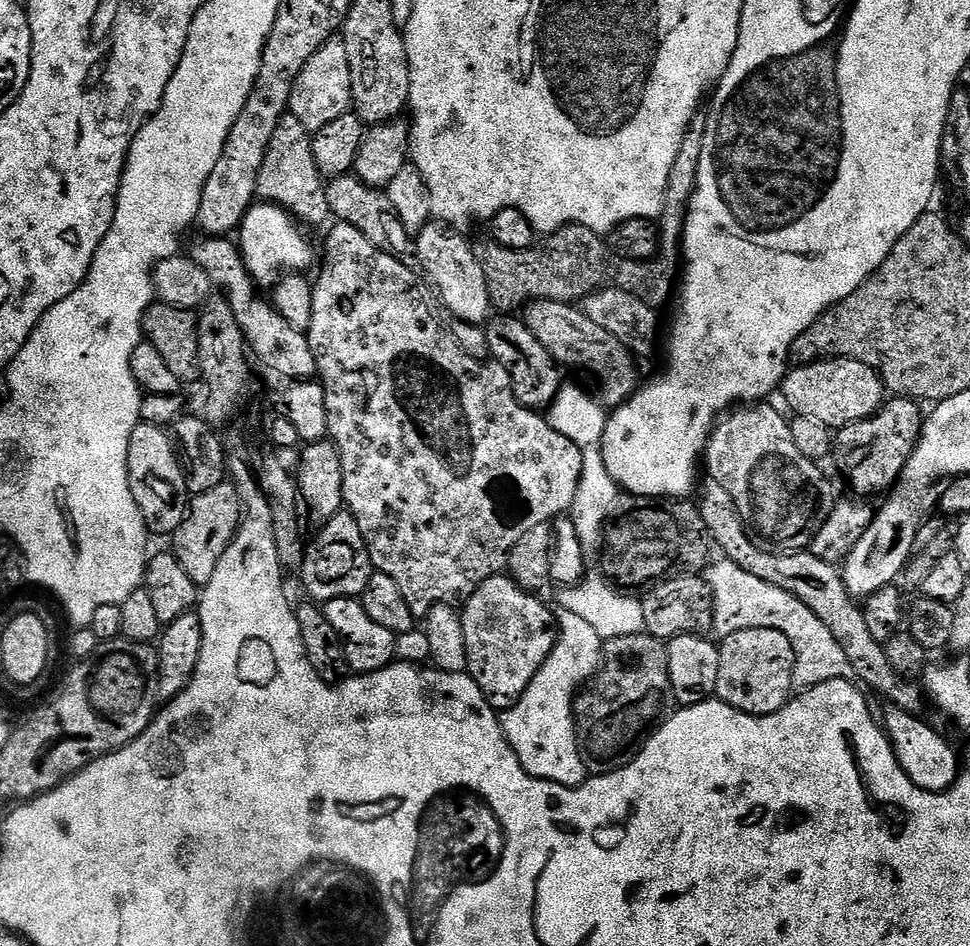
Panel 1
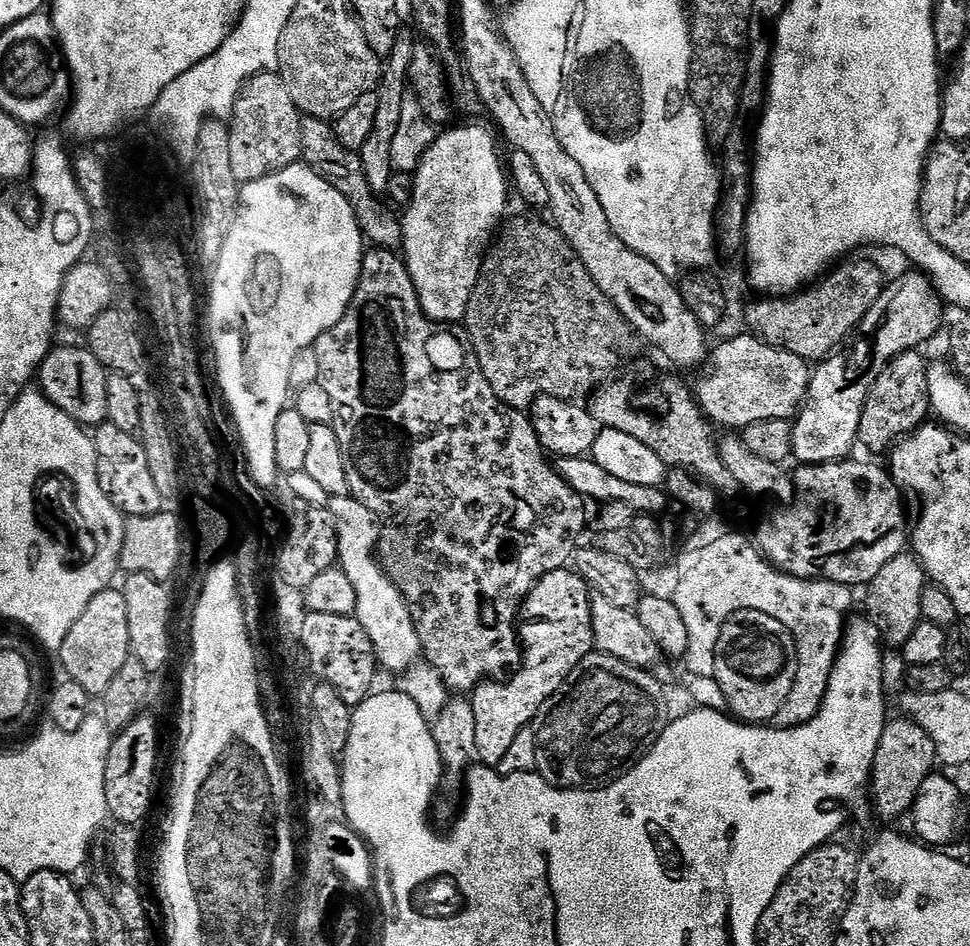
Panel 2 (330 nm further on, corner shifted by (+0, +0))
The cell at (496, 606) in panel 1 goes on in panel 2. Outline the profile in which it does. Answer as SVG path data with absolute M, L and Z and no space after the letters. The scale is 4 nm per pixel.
M567 567L546 574L532 588L518 617L518 639L522 663L517 672L503 682L481 682L472 689L474 710L475 759L484 766L499 766L506 750L522 729L535 721L538 710L566 682L566 674L593 651L590 585Z

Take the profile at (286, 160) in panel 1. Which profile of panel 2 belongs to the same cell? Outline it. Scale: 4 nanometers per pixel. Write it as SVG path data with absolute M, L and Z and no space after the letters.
M259 72L244 83L230 117L229 136L231 169L241 186L266 178L301 159L302 114L279 74Z

